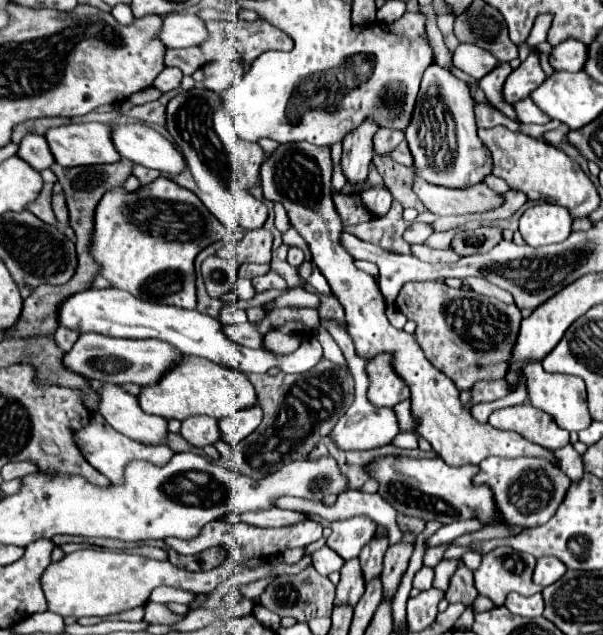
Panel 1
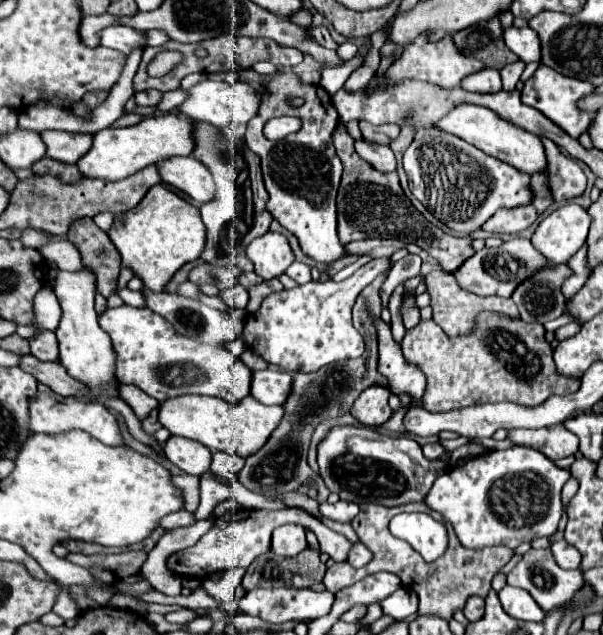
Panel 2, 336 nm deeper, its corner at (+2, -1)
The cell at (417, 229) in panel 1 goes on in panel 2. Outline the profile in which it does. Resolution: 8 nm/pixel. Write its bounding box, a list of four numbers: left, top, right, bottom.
[243,257,391,373]

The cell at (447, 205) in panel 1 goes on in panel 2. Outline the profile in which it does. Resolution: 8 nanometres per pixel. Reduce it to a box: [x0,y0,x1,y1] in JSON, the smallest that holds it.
[481,205,537,233]

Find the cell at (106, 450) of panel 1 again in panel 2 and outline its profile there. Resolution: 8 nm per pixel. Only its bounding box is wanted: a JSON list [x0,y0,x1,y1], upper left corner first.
[31,393,123,445]

